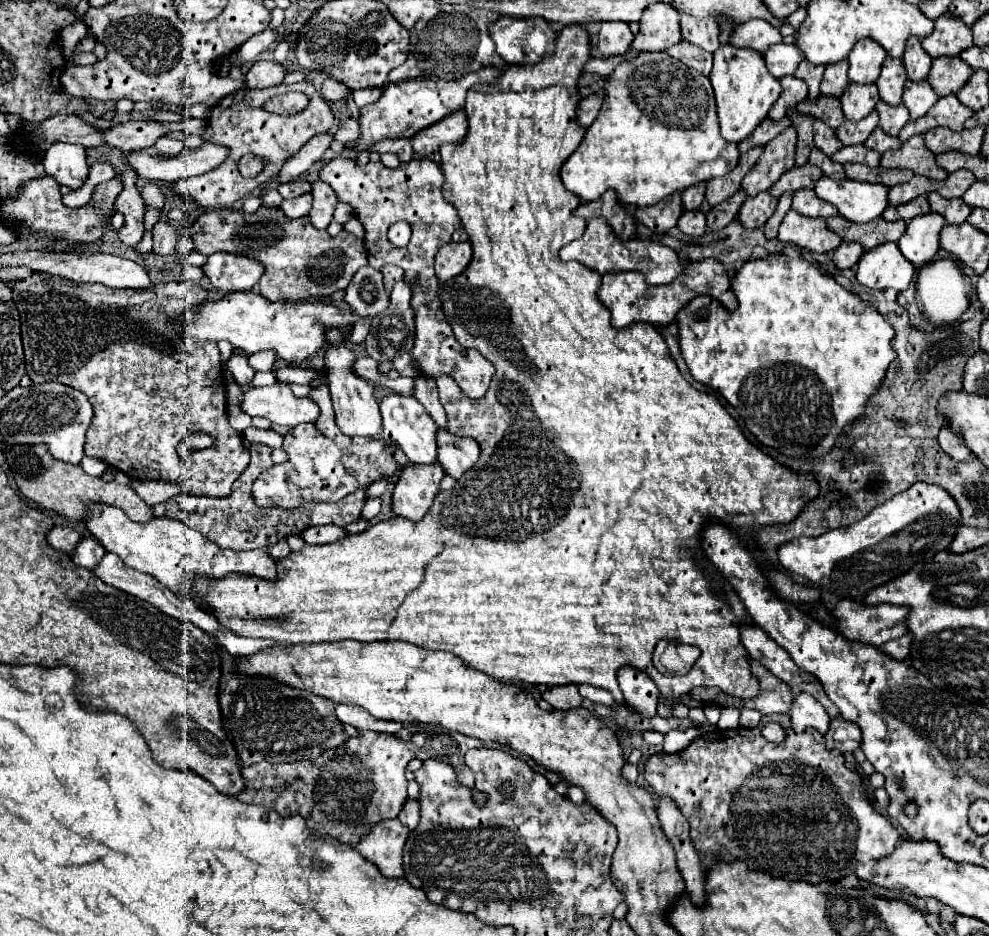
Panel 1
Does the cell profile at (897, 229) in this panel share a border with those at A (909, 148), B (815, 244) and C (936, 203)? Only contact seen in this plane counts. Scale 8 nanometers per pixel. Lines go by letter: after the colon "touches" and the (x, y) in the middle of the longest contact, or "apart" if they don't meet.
A: apart
B: touches (832, 230)
C: apart

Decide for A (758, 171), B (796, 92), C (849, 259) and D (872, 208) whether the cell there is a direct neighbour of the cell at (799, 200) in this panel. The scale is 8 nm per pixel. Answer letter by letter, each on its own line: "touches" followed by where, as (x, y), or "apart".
A: apart
B: apart
C: apart
D: touches (825, 202)

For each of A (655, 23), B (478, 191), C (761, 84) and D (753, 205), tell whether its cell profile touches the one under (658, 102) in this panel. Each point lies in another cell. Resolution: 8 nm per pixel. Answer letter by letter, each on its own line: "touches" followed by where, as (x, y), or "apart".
A: touches (653, 51)
B: touches (562, 166)
C: touches (717, 113)
D: apart

